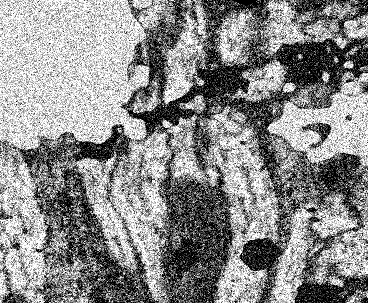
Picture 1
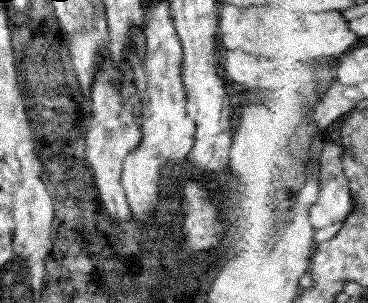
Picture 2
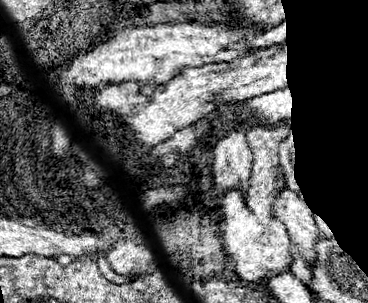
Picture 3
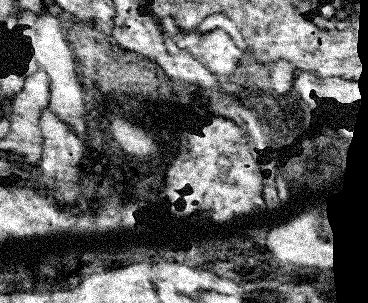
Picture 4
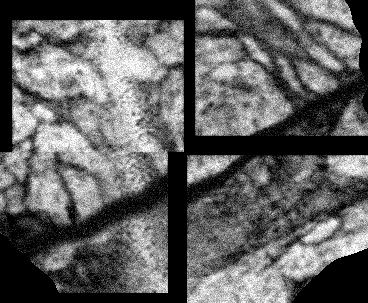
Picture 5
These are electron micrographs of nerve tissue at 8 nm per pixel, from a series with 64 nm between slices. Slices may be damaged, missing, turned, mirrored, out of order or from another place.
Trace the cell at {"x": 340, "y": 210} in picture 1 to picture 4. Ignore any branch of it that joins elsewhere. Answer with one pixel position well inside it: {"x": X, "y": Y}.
{"x": 218, "y": 51}

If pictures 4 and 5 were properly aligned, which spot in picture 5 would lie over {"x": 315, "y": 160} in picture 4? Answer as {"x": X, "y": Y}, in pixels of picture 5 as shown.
{"x": 320, "y": 49}

